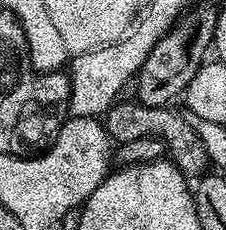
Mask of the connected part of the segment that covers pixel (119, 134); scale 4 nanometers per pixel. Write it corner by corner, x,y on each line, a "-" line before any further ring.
137,100
131,102
116,101
115,105
107,111
105,115
105,125
107,134
111,138
112,143
122,144
127,141
137,140
138,138
150,138
152,140
163,141
167,145
170,161
175,163
178,170
183,171
188,176
199,176
208,169
209,159
205,148
201,144
201,140
197,136
197,132
193,132
193,128
189,128
189,124
178,113
174,114
174,109
164,108
161,106
142,106

